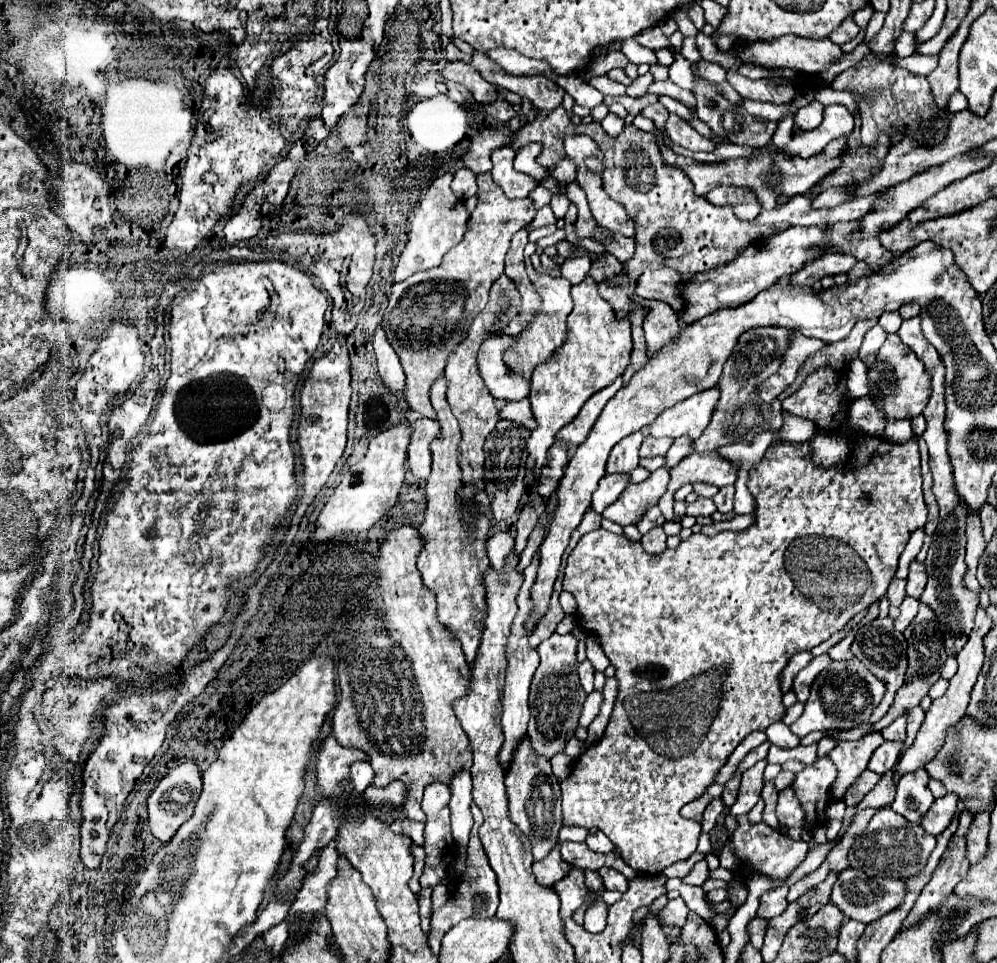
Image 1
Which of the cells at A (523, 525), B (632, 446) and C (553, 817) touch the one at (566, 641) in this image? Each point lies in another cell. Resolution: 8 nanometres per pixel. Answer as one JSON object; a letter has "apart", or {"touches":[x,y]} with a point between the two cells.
{"A":"apart","B":"apart","C":{"touches":[536,751]}}

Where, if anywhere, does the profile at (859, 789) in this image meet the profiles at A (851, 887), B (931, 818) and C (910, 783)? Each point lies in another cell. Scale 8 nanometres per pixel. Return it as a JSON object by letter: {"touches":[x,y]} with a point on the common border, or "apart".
{"A":"apart","B":"apart","C":"apart"}

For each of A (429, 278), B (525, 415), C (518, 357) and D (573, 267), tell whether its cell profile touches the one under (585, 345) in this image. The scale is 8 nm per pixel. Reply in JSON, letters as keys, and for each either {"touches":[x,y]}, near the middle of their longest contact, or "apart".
{"A":"apart","B":{"touches":[532,414]},"C":{"touches":[565,340]},"D":{"touches":[581,281]}}

